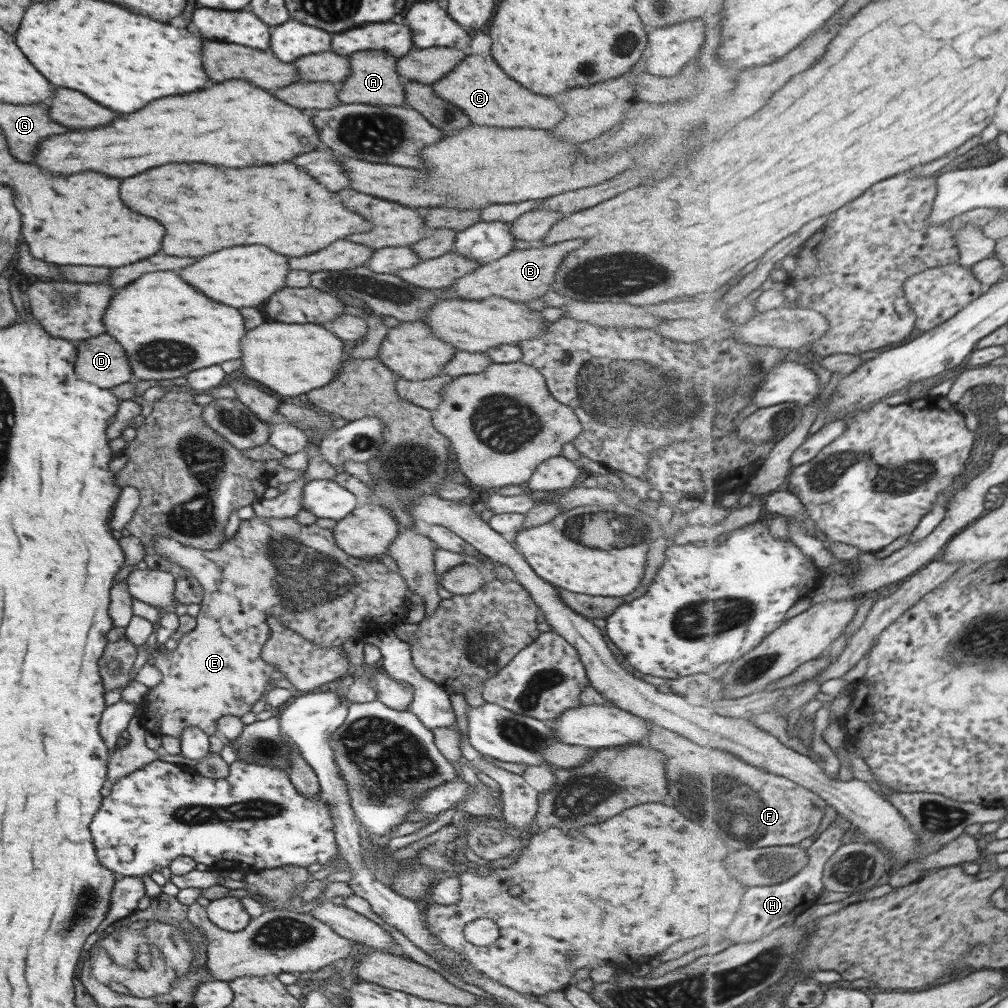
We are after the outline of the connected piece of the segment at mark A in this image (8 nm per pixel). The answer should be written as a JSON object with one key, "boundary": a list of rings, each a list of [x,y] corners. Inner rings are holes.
{"boundary":[[[354,52],[347,56],[349,75],[340,83],[337,98],[341,104],[364,103],[372,106],[403,106],[403,84],[406,81],[395,70],[395,58],[381,52]]]}

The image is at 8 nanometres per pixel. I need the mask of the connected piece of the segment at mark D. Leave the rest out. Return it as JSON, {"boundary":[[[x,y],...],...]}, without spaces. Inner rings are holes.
{"boundary":[[[100,334],[96,337],[76,341],[75,374],[77,378],[97,386],[110,389],[131,378],[125,350],[115,342],[113,336]]]}

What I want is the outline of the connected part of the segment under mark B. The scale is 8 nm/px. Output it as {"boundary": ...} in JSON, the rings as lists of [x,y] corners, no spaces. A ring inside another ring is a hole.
{"boundary":[[[565,240],[550,246],[535,247],[528,250],[513,250],[501,258],[475,267],[471,272],[455,279],[451,283],[451,290],[457,298],[480,301],[487,297],[509,298],[513,302],[526,302],[527,300],[540,298],[549,288],[551,281],[557,273],[557,267],[561,259],[573,248],[579,248],[579,240]]]}

